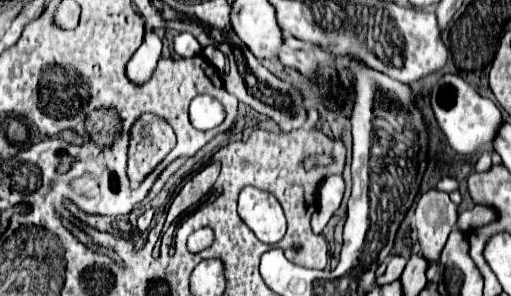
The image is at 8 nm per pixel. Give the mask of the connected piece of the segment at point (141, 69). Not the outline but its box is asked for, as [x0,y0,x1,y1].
[127,29,161,85]

